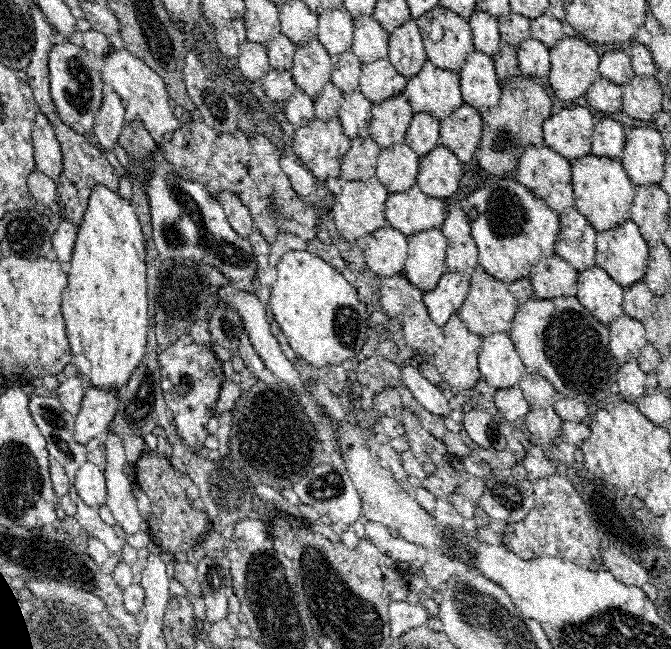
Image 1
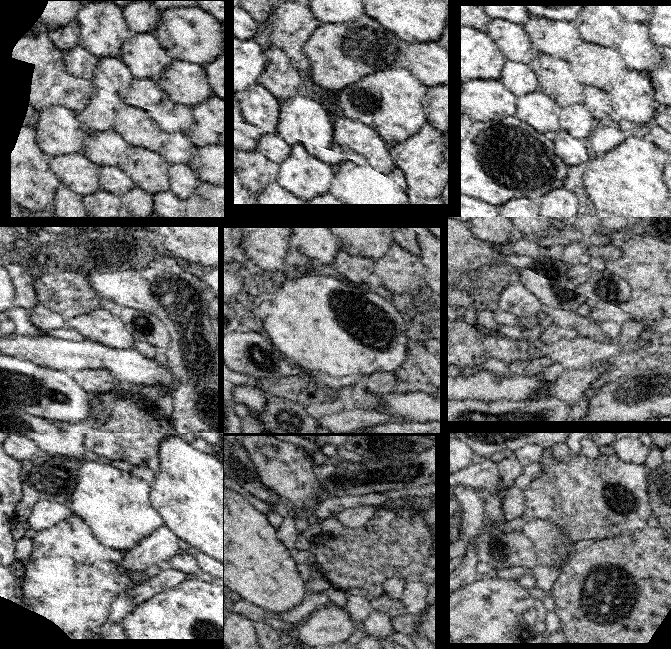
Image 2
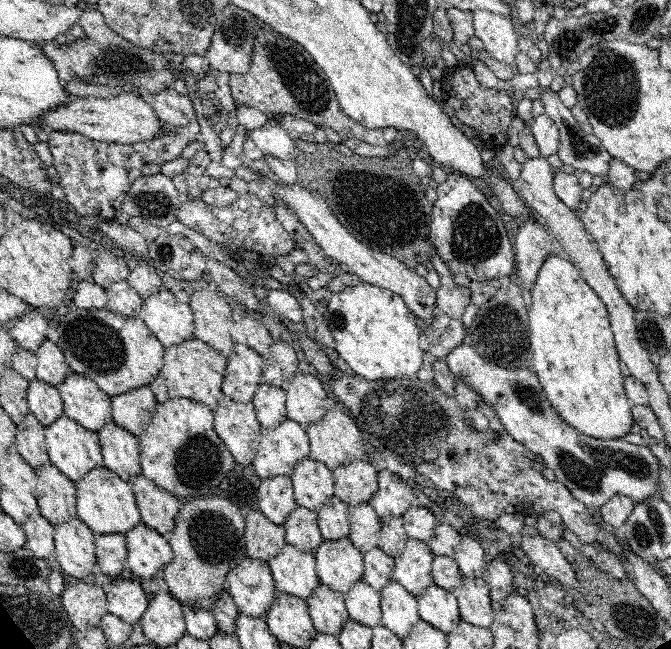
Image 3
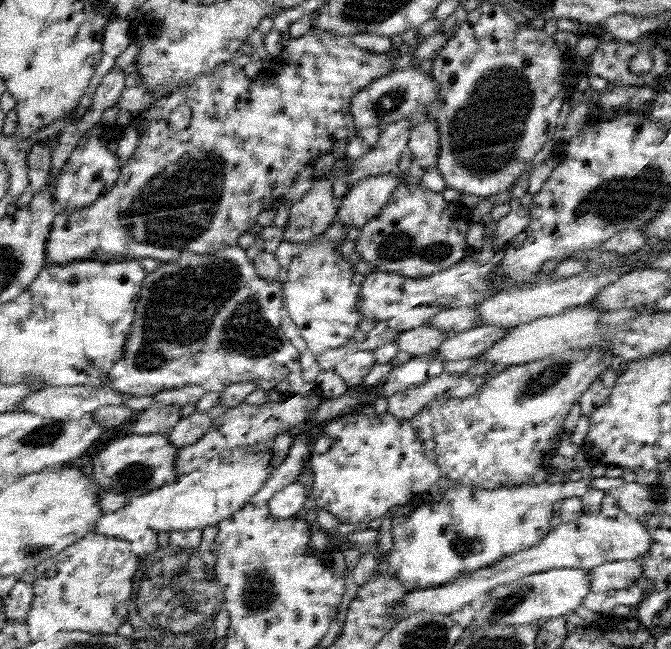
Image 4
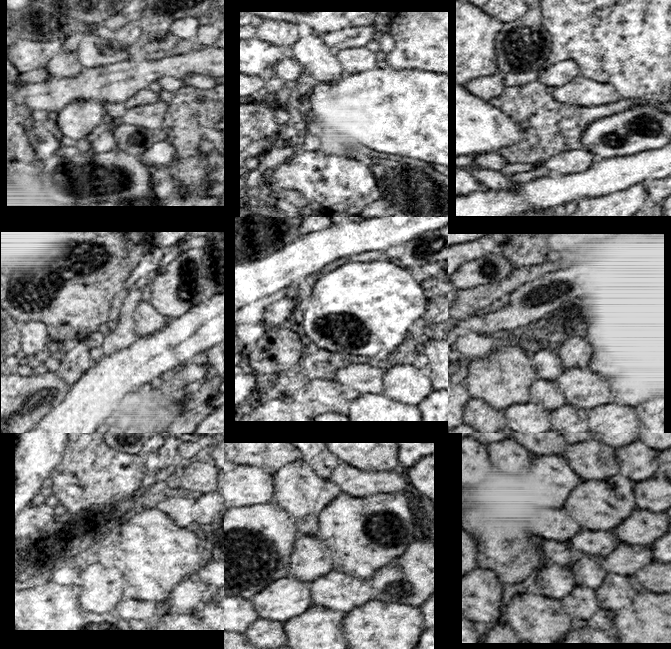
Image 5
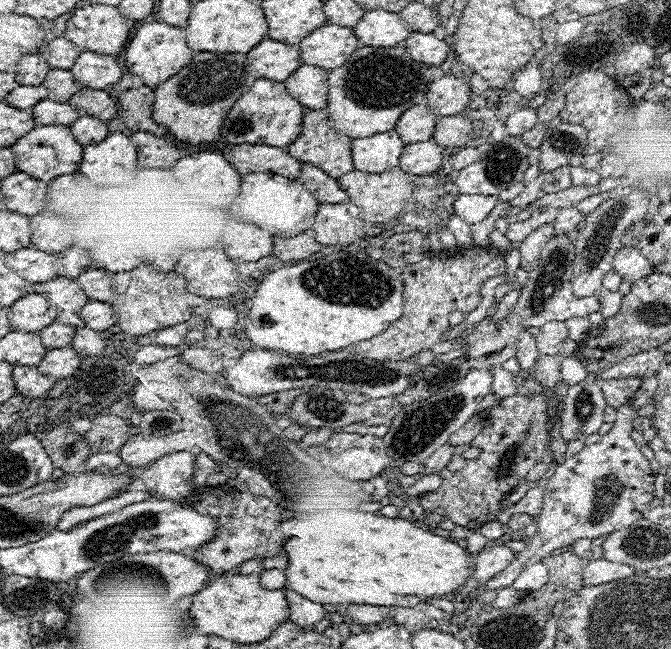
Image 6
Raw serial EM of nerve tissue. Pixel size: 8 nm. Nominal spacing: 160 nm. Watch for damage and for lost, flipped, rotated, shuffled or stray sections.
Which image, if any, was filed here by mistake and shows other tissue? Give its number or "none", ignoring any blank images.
4

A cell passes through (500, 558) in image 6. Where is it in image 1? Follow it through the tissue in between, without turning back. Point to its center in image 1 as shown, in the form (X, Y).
(91, 486)

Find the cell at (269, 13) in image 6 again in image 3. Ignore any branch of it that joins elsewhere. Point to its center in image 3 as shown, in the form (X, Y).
(74, 452)

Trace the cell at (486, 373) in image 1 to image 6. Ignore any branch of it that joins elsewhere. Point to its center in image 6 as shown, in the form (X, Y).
(378, 152)

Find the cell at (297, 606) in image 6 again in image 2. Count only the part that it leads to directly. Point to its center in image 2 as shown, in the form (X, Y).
(160, 544)

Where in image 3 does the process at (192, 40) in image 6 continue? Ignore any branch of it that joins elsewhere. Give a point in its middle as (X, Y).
(105, 504)

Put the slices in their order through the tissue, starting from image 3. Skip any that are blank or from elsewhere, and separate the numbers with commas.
3, 1, 5, 2, 6

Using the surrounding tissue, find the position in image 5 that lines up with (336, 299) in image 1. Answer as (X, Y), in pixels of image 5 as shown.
(371, 320)

